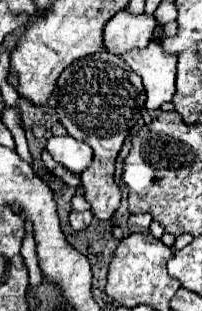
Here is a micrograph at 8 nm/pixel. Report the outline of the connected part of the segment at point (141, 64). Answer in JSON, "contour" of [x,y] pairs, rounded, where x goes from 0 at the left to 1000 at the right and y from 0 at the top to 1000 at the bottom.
{"contour":[[[743,129],[703,161],[624,167],[604,180],[624,206],[703,251],[723,296],[723,347],[782,354],[812,328],[842,328],[871,296],[871,174],[822,174],[792,129]]]}

